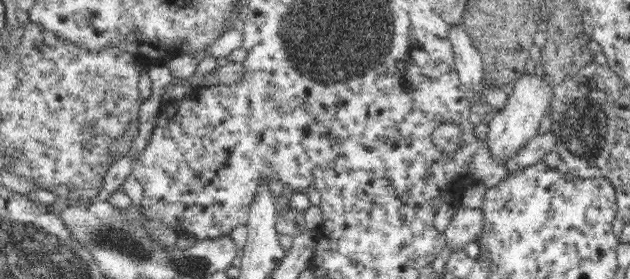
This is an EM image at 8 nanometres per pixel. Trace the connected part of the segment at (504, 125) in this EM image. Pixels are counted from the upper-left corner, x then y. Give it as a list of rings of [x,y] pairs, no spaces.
[[[525,73],[509,87],[505,109],[499,111],[495,118],[487,119],[489,133],[486,136],[486,144],[497,163],[513,166],[513,158],[517,156],[517,152],[538,134],[540,122],[551,106],[553,96],[552,85],[547,84],[544,78],[539,78],[536,74]]]

